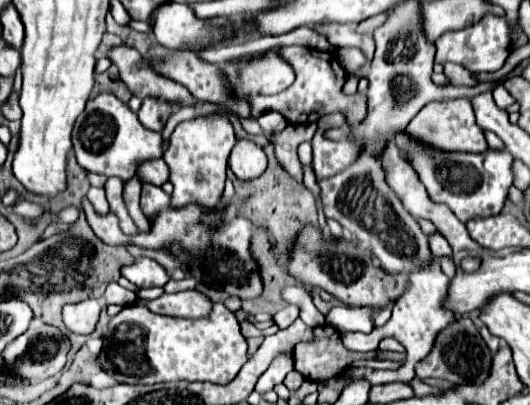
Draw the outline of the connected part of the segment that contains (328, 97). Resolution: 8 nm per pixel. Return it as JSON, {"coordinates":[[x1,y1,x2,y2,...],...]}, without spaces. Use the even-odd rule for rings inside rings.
{"coordinates":[[293,45,293,47,279,47,277,53,287,63,291,63,291,67,295,71,295,81,291,87,287,87,285,91,281,91,277,95,249,95,247,103,251,107,251,119,257,119,259,115,263,115,267,111,279,111,291,125,313,123,319,117,329,115,329,113,343,113,347,127,355,127,365,119,367,101,359,101,359,105,357,105,357,101,353,101,351,95,343,93,345,71,331,51,325,53,319,49],[349,107,351,107,351,111,349,111]]}

